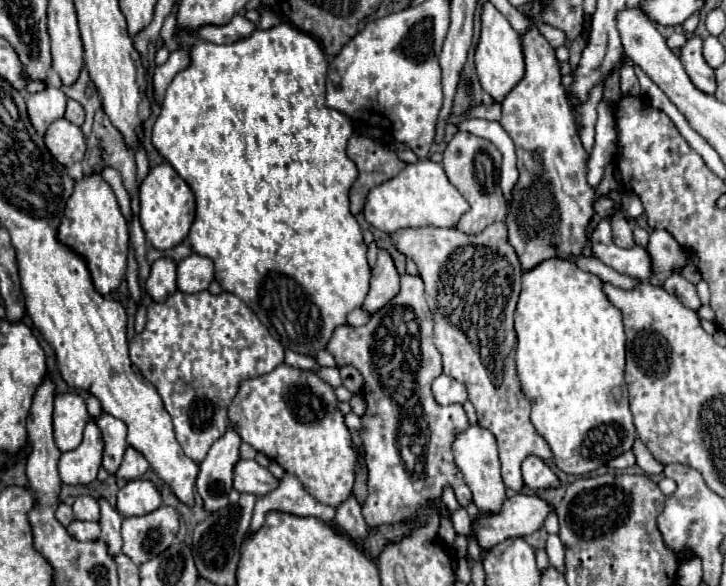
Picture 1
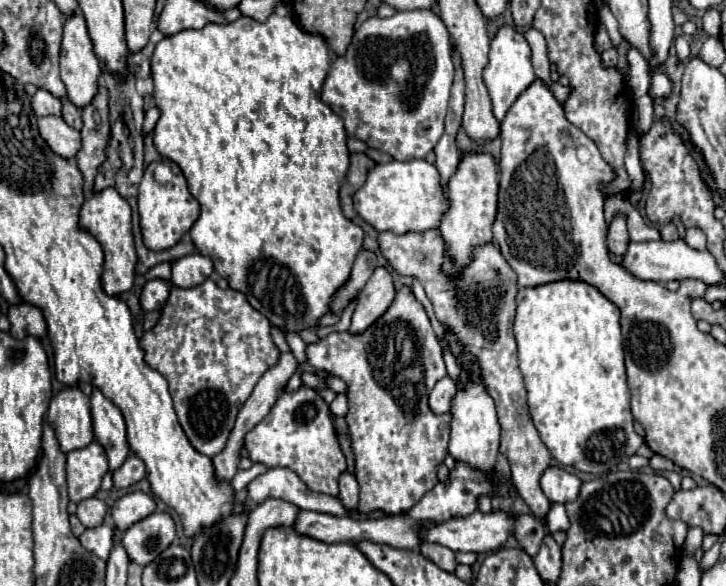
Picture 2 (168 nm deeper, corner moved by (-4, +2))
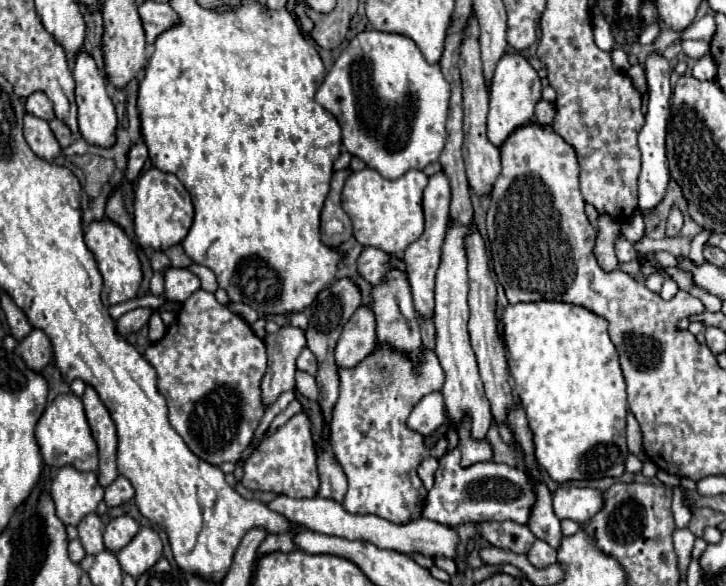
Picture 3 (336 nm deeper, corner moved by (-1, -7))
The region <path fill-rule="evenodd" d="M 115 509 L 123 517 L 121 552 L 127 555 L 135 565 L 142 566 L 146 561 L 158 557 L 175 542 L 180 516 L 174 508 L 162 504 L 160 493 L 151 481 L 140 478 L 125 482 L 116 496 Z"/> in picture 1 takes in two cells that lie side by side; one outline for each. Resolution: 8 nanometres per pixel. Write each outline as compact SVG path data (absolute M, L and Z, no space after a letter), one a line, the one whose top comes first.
M135 479L125 482L118 491L115 509L121 517L138 517L161 507L162 498L151 481Z
M164 504L147 515L123 518L122 554L139 566L158 557L175 542L179 518L174 508Z

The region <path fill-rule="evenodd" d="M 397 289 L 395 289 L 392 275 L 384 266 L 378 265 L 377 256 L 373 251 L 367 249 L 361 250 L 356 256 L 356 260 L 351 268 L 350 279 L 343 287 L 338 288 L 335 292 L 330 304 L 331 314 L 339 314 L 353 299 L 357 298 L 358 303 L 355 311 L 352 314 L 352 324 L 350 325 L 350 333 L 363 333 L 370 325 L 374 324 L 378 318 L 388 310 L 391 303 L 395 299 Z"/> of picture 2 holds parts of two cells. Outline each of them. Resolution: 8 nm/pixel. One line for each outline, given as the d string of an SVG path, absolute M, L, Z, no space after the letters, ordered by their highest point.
M363 249L358 253L351 268L350 279L343 284L343 287L338 288L331 300L331 314L341 313L353 298L357 298L377 266L378 259L373 251Z
M378 265L357 295L358 303L352 314L350 333L363 333L374 324L393 303L396 292L392 275L386 267Z

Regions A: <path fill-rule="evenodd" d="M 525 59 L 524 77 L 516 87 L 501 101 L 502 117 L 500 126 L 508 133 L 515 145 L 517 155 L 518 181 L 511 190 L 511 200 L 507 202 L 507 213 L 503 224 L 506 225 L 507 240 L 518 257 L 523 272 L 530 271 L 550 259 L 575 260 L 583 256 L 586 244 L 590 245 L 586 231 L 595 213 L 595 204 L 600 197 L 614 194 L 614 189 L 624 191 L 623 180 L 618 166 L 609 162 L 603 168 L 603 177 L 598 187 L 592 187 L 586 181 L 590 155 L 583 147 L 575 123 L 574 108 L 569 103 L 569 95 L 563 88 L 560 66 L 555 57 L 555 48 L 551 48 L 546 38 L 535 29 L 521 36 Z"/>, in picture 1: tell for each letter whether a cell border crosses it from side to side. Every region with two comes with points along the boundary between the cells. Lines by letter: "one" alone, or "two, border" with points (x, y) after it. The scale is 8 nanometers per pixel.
A: one

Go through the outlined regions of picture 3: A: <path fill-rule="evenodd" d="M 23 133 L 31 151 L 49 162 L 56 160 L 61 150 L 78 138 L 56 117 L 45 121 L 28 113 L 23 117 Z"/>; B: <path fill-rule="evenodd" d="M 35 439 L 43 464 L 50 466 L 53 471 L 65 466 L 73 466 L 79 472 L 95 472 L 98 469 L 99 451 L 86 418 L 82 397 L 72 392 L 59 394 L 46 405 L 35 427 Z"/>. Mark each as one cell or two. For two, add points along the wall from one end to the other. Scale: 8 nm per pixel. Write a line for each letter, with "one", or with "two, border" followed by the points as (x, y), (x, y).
A: two, border (48, 121), (52, 135), (62, 148)
B: one

